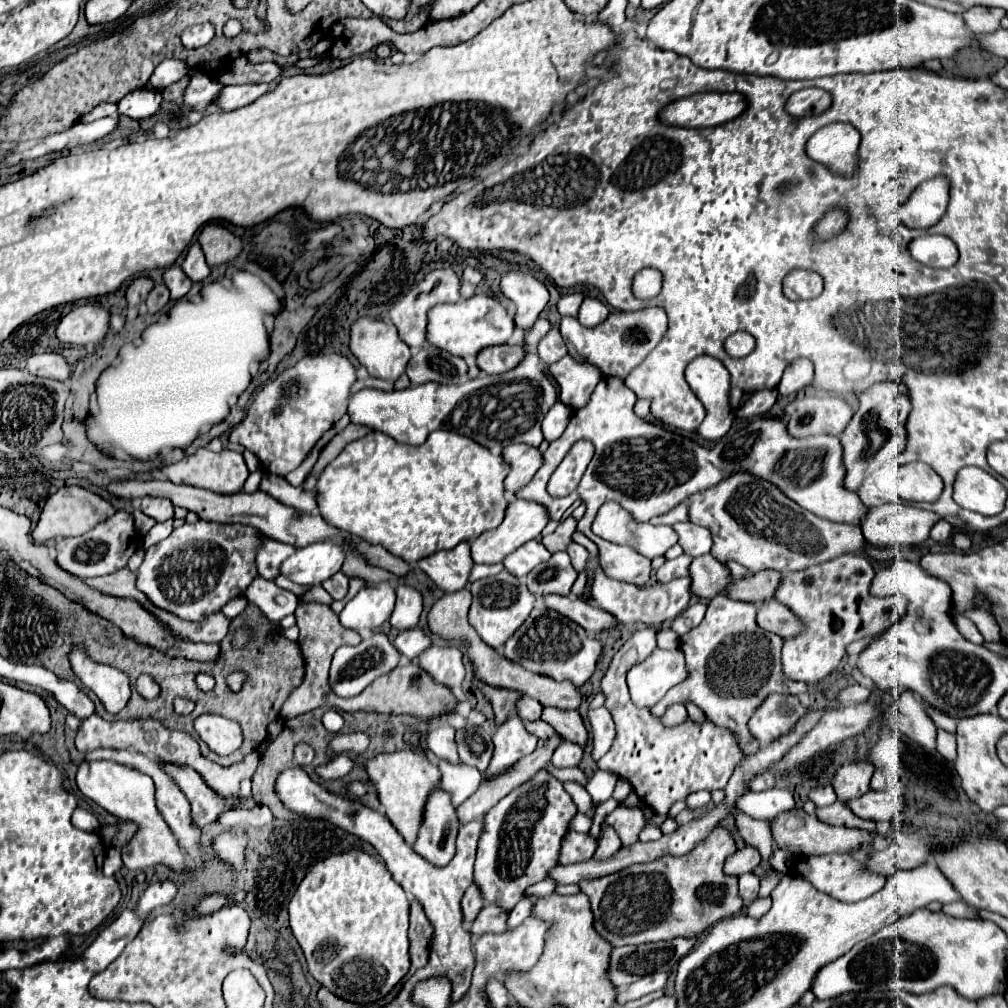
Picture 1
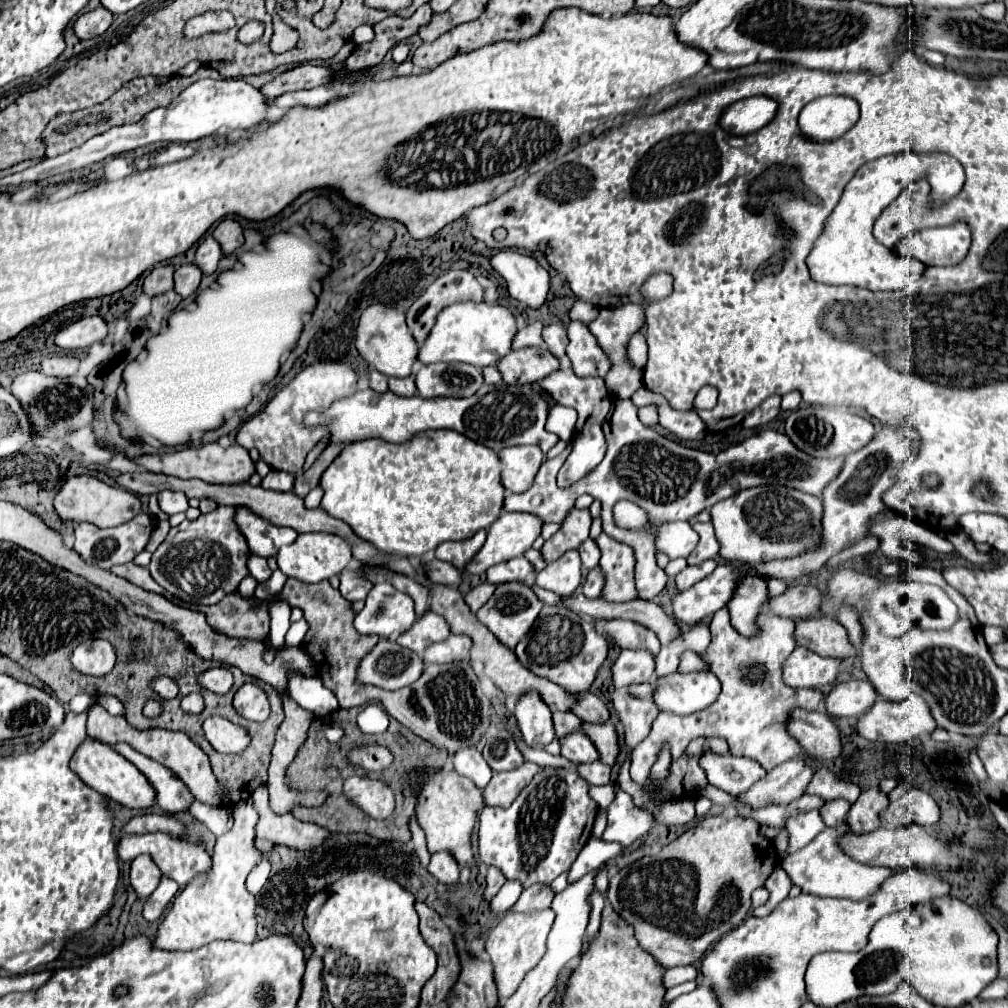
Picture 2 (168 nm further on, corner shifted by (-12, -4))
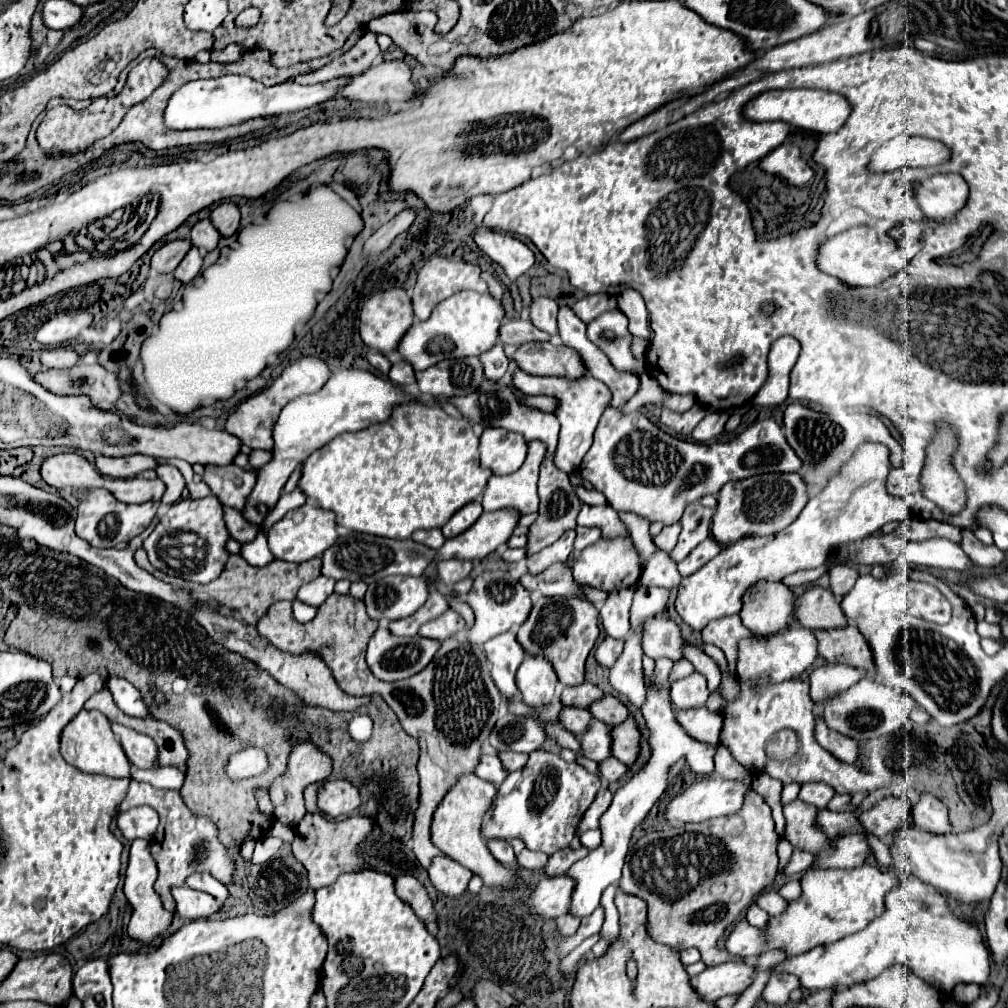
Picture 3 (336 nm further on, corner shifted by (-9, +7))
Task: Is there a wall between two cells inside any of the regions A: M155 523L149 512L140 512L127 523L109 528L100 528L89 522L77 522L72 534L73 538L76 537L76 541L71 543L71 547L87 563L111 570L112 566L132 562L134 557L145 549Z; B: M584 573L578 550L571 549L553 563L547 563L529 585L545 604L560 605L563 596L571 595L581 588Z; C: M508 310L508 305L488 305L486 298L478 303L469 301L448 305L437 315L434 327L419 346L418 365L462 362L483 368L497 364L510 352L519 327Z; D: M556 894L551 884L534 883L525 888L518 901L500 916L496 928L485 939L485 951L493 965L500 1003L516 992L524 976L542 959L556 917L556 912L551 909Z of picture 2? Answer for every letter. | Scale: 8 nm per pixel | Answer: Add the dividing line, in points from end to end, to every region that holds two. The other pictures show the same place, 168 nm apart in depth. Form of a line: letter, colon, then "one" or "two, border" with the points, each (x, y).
A: one
B: two, border (533, 582), (548, 590), (562, 596)
C: one
D: two, border (550, 907), (528, 911), (508, 911)

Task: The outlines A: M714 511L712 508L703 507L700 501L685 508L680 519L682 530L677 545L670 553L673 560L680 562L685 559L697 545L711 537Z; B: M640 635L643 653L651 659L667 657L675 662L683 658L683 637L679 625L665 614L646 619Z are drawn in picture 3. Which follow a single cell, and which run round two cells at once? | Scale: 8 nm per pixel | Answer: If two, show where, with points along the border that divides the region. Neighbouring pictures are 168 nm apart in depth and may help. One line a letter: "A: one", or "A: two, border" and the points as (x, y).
A: one
B: one

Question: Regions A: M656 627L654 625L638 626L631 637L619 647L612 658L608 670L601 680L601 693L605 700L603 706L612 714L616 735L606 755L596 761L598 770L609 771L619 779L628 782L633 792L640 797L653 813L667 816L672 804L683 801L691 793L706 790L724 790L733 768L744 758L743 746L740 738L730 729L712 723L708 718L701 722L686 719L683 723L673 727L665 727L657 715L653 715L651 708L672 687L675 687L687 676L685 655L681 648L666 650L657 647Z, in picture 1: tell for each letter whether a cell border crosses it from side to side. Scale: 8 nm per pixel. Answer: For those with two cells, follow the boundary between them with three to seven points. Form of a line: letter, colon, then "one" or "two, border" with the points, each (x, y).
A: two, border (656, 645), (646, 658), (635, 664), (626, 674), (630, 699), (640, 707), (650, 708)

